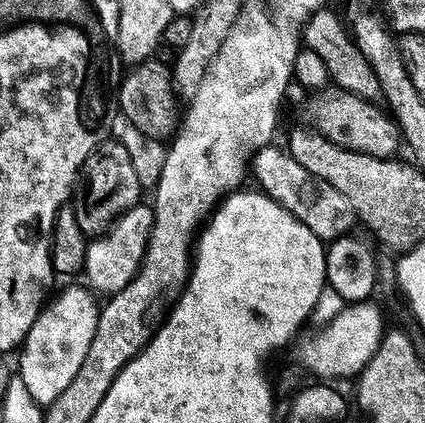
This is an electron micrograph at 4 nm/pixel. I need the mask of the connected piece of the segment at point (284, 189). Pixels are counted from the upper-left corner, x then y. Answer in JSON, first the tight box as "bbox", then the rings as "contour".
{"bbox":[251,144,358,244],"contour":[[[273,144],[258,149],[251,170],[254,178],[256,176],[260,183],[258,184],[260,189],[277,204],[287,209],[297,221],[303,222],[322,243],[332,244],[348,237],[354,231],[352,230],[354,226],[358,225],[357,213],[347,198],[344,198],[335,187],[308,173],[284,149],[279,150]]]}

